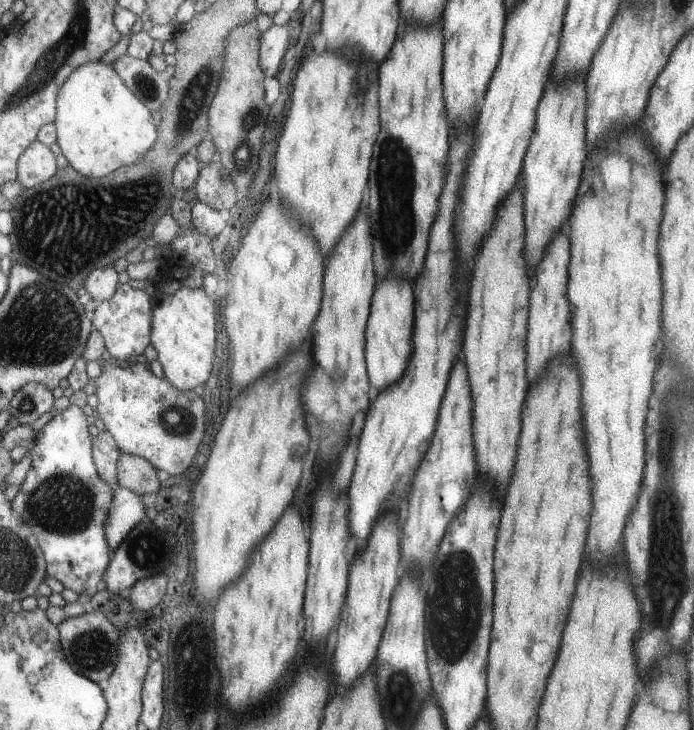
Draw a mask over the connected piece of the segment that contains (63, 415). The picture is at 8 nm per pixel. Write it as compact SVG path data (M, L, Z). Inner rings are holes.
M70 405L56 414L35 434L36 441L31 449L33 462L20 490L11 502L16 515L31 526L40 548L48 561L48 576L60 580L64 588L76 594L94 596L98 582L110 562L110 545L106 535L107 519L110 518L111 503L114 502L115 488L100 476L92 458L92 436L84 412L78 406Z

